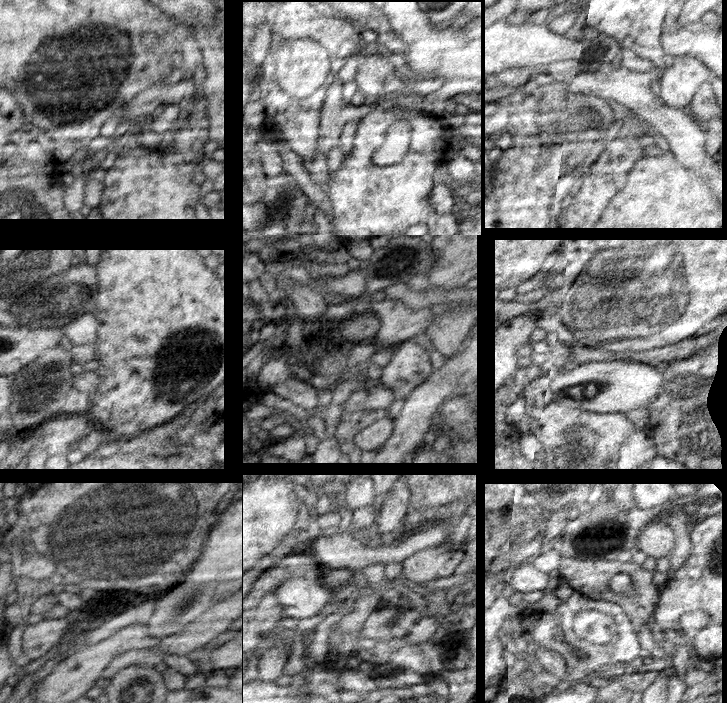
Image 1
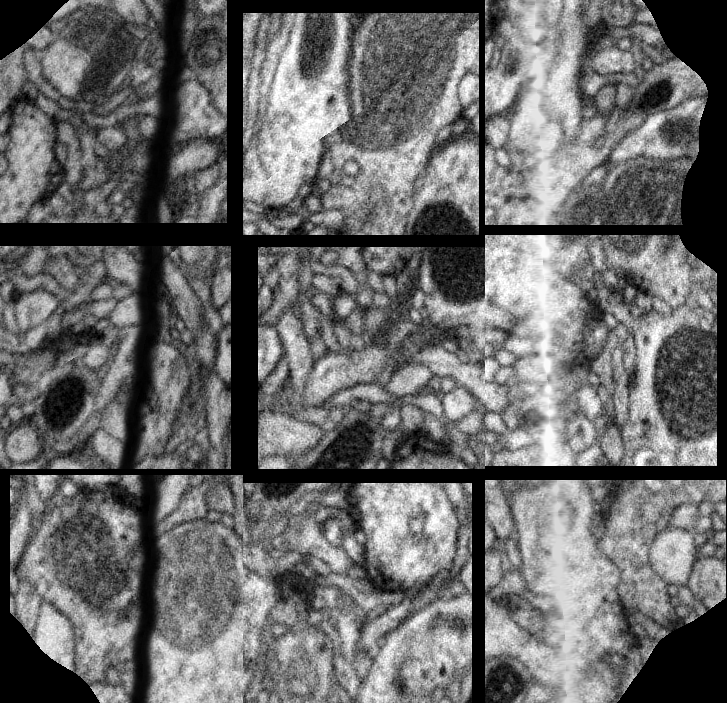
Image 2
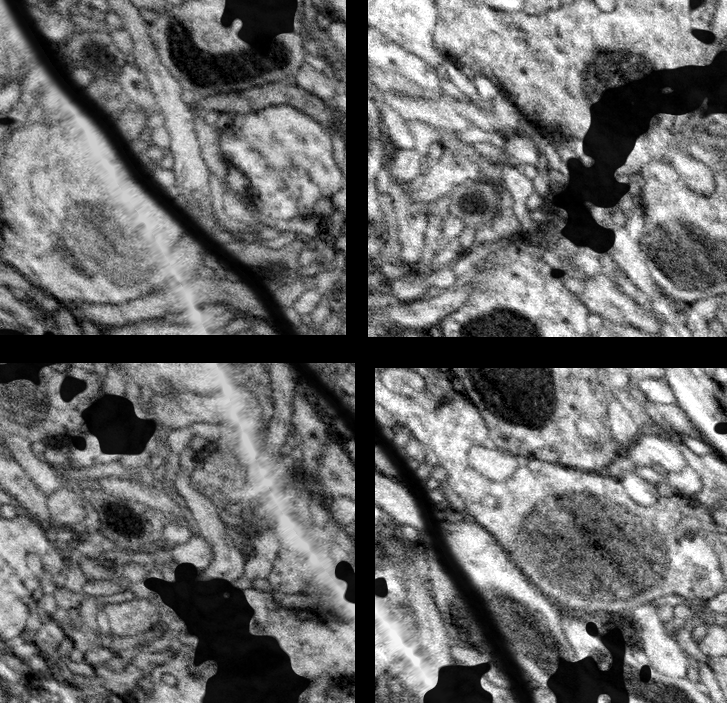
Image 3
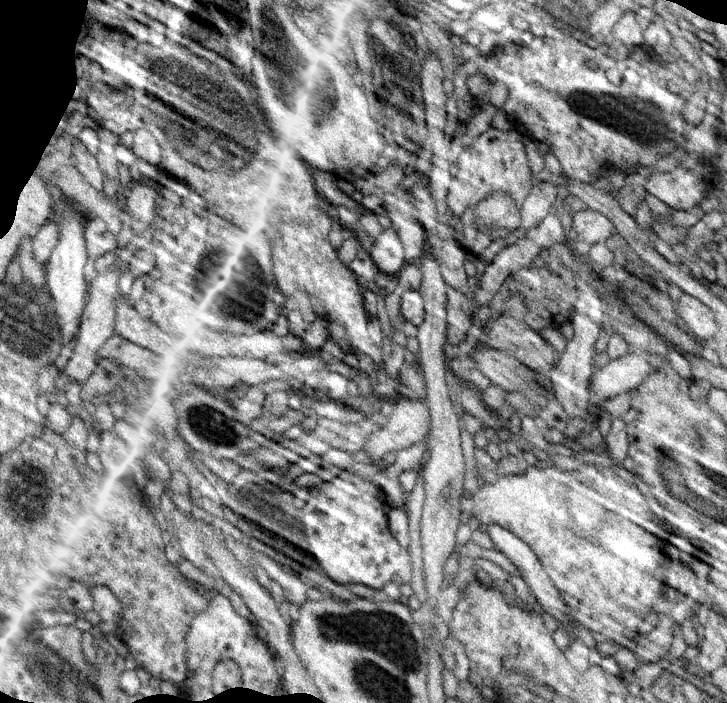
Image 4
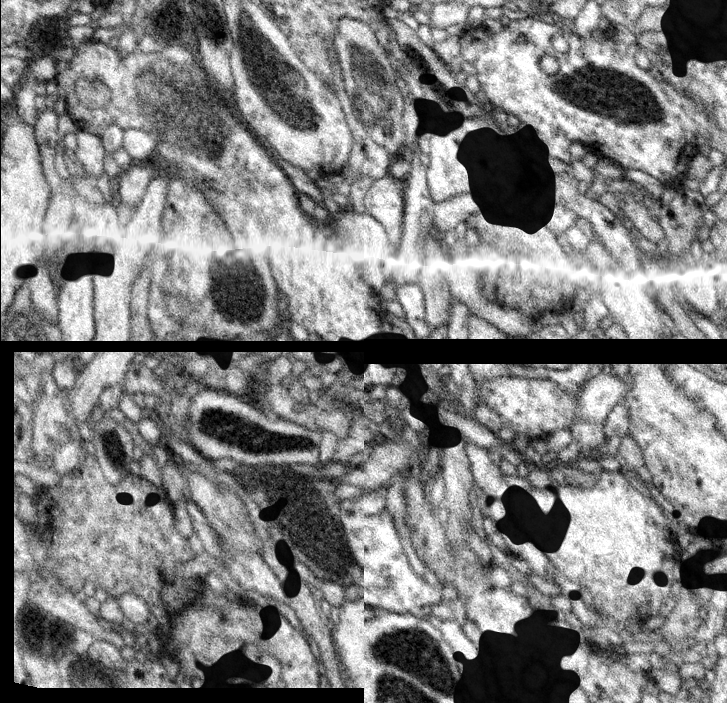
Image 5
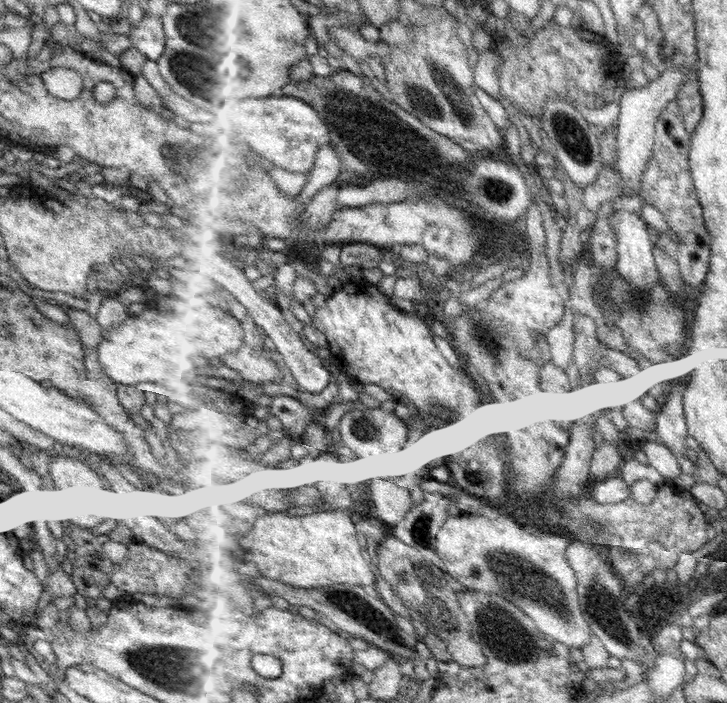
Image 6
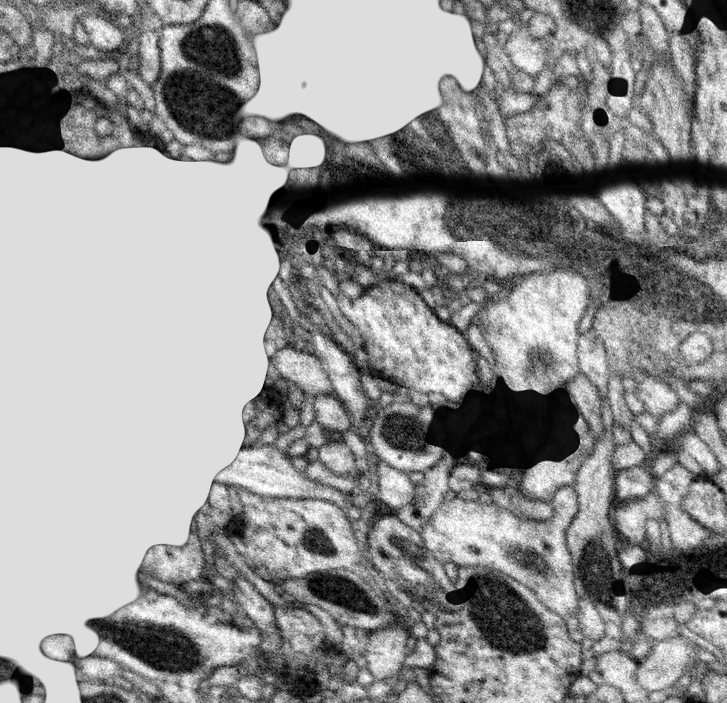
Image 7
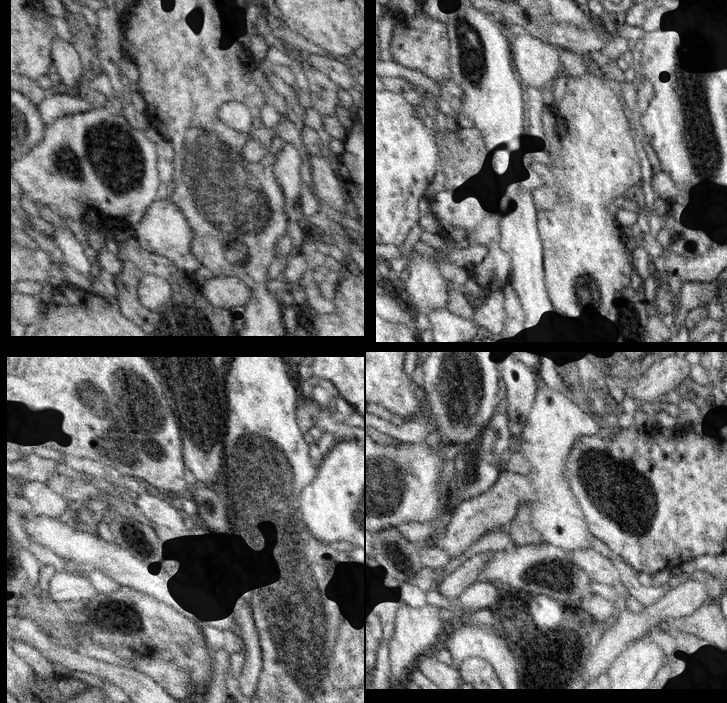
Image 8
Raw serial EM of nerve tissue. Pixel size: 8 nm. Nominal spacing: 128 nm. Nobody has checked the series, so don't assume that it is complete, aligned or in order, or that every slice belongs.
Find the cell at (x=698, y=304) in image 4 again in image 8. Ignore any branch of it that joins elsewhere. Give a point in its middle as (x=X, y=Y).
(x=537, y=63)

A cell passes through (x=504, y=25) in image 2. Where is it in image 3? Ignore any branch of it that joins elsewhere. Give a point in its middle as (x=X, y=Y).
(x=645, y=450)

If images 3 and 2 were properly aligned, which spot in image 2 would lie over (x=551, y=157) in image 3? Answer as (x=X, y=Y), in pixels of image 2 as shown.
(x=596, y=375)

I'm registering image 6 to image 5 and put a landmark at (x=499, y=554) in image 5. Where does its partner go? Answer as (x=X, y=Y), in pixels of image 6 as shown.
(x=170, y=199)

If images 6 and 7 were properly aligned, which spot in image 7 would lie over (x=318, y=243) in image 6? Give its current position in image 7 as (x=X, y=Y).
(x=317, y=233)

